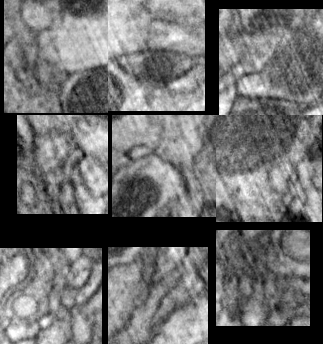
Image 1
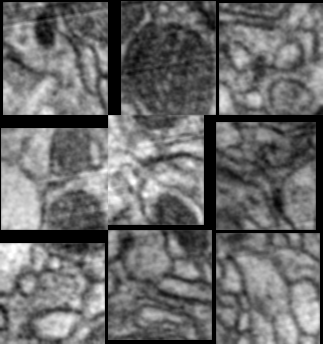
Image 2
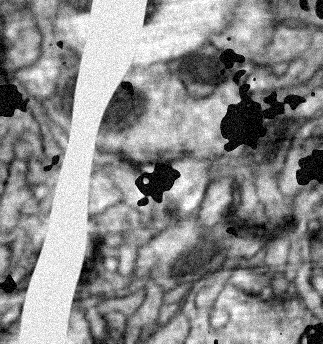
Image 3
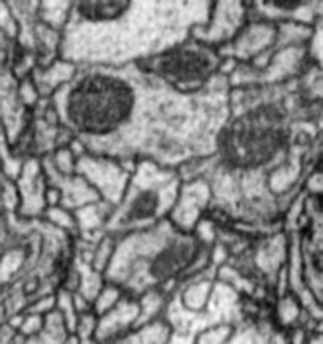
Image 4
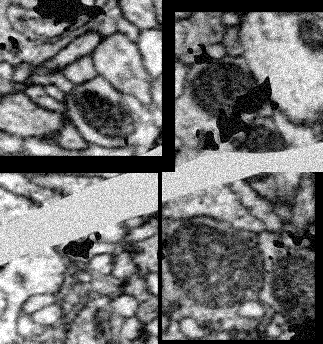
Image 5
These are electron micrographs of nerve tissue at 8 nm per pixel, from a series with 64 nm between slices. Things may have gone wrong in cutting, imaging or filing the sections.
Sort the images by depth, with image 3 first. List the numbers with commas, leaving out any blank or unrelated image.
3, 4, 1, 5, 2

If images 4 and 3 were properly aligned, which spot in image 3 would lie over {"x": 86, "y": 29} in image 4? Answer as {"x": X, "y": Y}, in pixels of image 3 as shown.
{"x": 66, "y": 24}

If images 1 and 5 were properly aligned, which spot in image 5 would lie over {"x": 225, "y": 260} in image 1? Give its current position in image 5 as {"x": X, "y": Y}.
{"x": 77, "y": 289}

